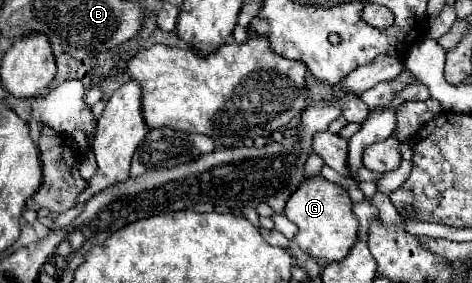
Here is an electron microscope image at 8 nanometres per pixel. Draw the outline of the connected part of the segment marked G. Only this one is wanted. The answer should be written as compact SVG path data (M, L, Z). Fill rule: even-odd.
M311 177L299 185L299 189L289 197L285 205L285 215L299 227L295 241L301 251L309 253L315 259L323 259L325 263L339 263L347 257L351 247L357 241L359 221L351 211L353 203L345 189L339 185L325 181L323 177Z

